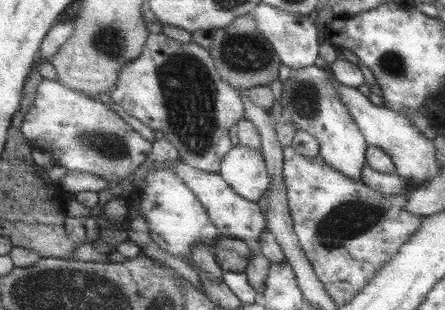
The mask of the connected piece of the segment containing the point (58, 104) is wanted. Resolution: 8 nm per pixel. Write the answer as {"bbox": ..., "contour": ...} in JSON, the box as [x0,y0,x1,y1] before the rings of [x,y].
{"bbox":[21,79,151,185],"contour":[[[45,79],[38,86],[37,98],[31,110],[24,115],[21,130],[28,140],[44,152],[50,152],[57,165],[67,170],[90,172],[102,176],[107,182],[114,185],[125,176],[133,173],[137,166],[145,160],[151,143],[142,138],[129,123],[126,123],[108,105],[100,100],[89,98],[89,95],[81,94],[57,80]]]}

